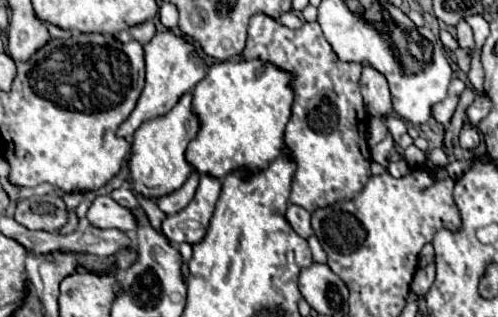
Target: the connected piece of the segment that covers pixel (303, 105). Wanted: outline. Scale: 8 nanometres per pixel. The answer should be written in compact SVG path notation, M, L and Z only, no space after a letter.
M255 14L249 20L247 46L241 54L241 60L257 58L293 76L293 114L285 128L283 144L285 154L297 166L289 202L315 212L317 208L357 196L371 176L371 154L365 142L369 116L359 92L359 72L363 66L341 62L317 22L305 22L301 28L291 30L267 14Z

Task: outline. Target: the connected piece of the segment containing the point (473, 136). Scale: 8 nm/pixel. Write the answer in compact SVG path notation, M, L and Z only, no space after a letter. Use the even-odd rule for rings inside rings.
M463 128L461 136L459 136L459 142L461 142L461 148L465 148L465 150L475 150L475 148L481 144L477 128Z

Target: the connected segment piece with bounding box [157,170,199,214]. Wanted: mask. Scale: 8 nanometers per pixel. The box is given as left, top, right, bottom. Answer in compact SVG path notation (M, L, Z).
M193 170L191 176L187 178L187 182L185 182L179 190L171 192L169 196L157 198L157 206L159 206L165 214L177 214L179 210L183 210L183 208L193 200L197 186L199 186L199 174Z

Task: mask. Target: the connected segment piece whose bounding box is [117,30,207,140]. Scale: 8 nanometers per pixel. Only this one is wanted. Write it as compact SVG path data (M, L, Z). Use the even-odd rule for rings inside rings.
M169 30L157 32L155 38L145 46L145 64L147 64L147 80L145 80L145 88L141 92L141 98L139 98L135 110L131 112L131 116L117 130L117 136L125 138L125 140L131 140L131 136L143 122L167 114L185 92L193 90L193 86L199 80L203 80L203 76L207 72L203 60L195 52L195 48L189 42L185 42L181 36L171 34Z

